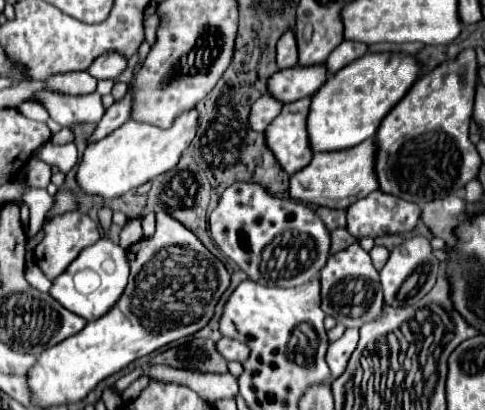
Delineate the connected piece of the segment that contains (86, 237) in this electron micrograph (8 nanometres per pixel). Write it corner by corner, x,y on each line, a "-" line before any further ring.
64,212
64,214
58,214
54,218
48,218
44,224
42,224
42,230
44,230
44,238
42,242
36,246
34,250
34,258
36,258
36,264
38,268
50,278
58,278
58,274
62,274
72,260
76,260
76,256
80,254
82,248
94,244
98,238
100,238
100,230
98,230
98,224
82,214
82,212

